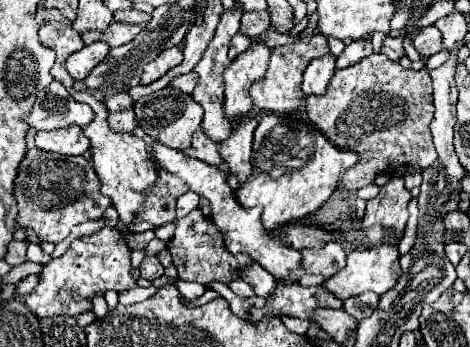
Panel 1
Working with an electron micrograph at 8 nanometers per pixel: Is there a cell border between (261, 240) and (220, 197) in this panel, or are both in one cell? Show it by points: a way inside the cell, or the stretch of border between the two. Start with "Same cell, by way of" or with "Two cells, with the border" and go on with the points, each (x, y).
Same cell, by way of (221, 204)

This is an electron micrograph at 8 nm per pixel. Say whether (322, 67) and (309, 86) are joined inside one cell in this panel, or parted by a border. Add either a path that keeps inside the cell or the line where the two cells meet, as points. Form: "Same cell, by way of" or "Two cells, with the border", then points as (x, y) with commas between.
Same cell, by way of (320, 79)

